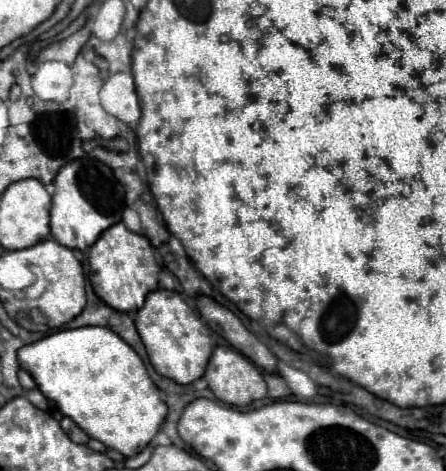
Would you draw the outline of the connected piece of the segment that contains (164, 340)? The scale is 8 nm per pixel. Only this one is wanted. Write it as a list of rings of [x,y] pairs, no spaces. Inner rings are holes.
[[[162,288],[150,292],[150,296],[146,296],[144,306],[136,312],[134,322],[146,346],[150,364],[158,374],[178,384],[190,384],[204,376],[206,364],[213,351],[210,328],[196,316],[196,312],[182,300],[178,292]]]

